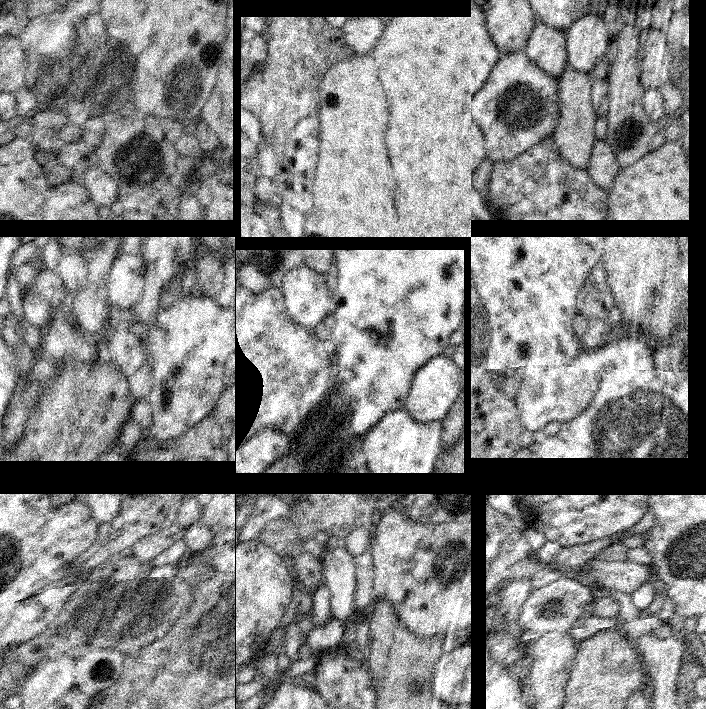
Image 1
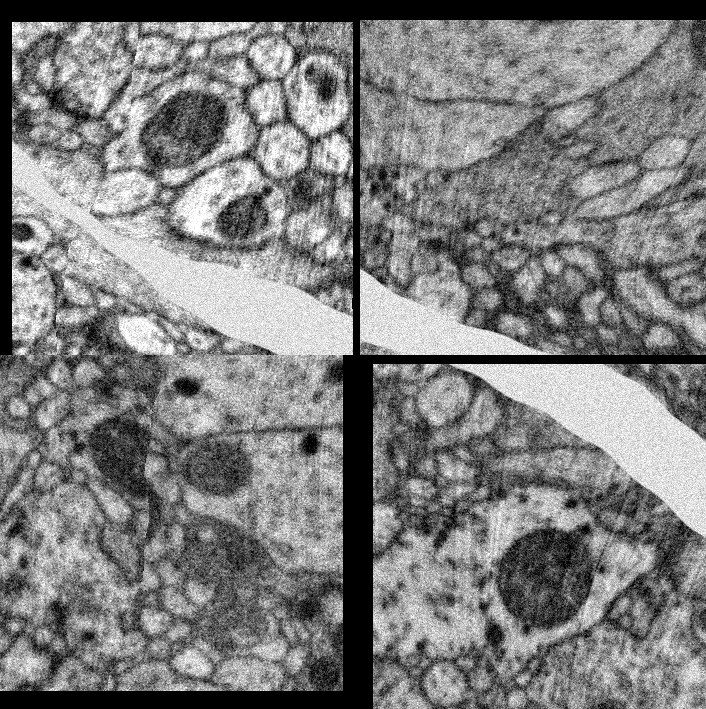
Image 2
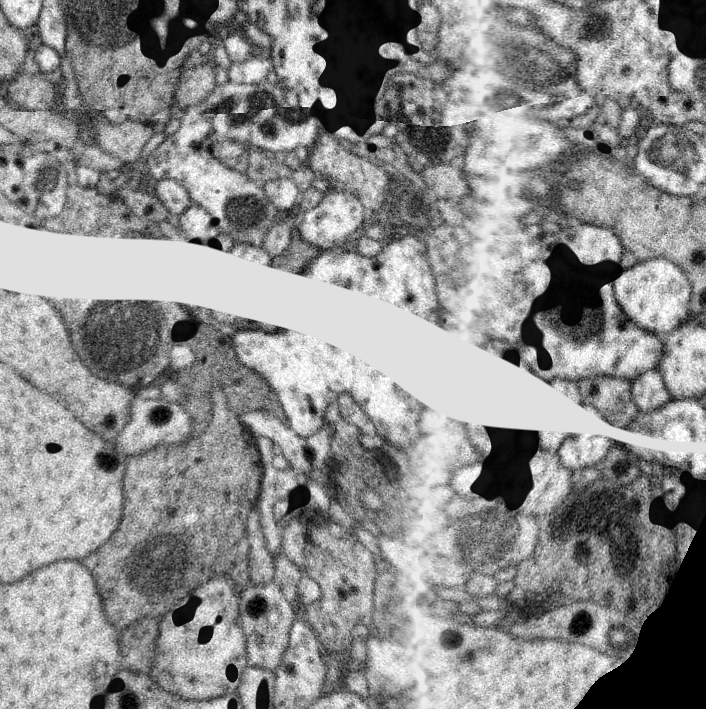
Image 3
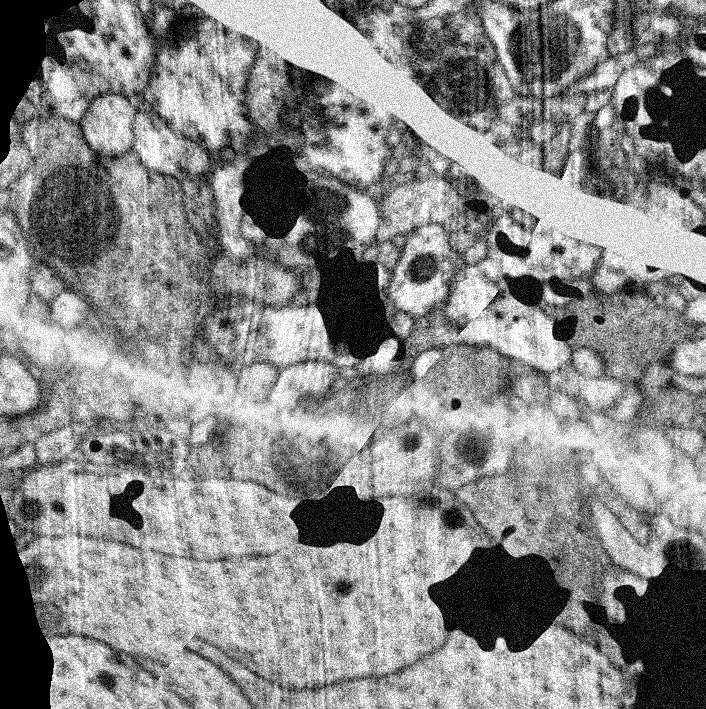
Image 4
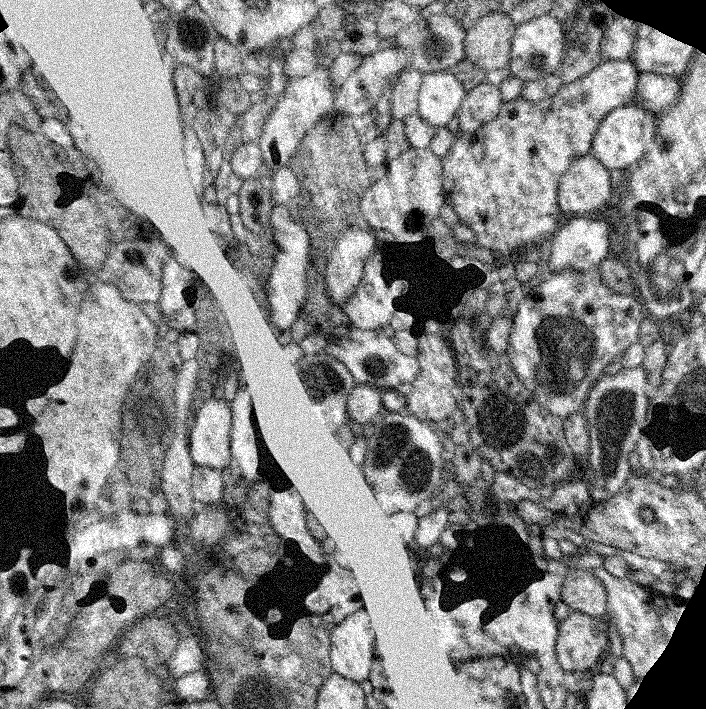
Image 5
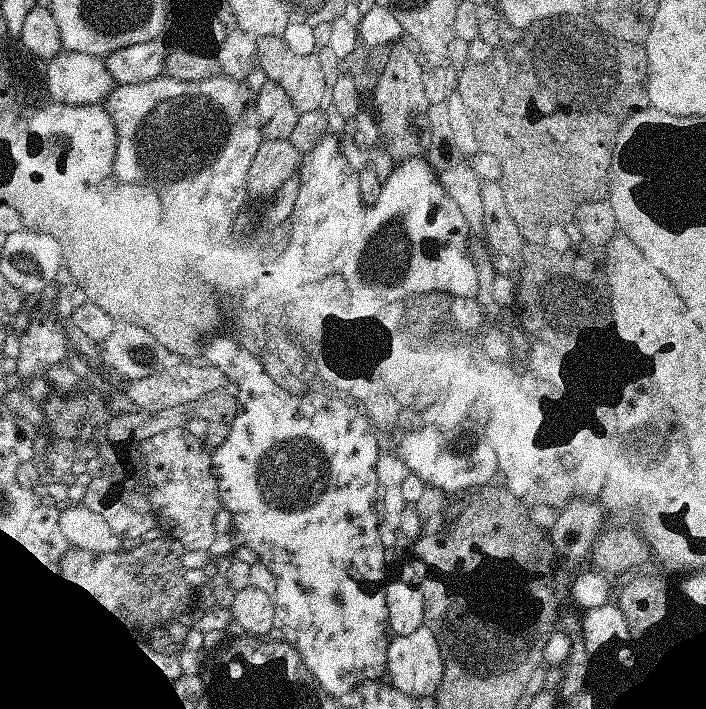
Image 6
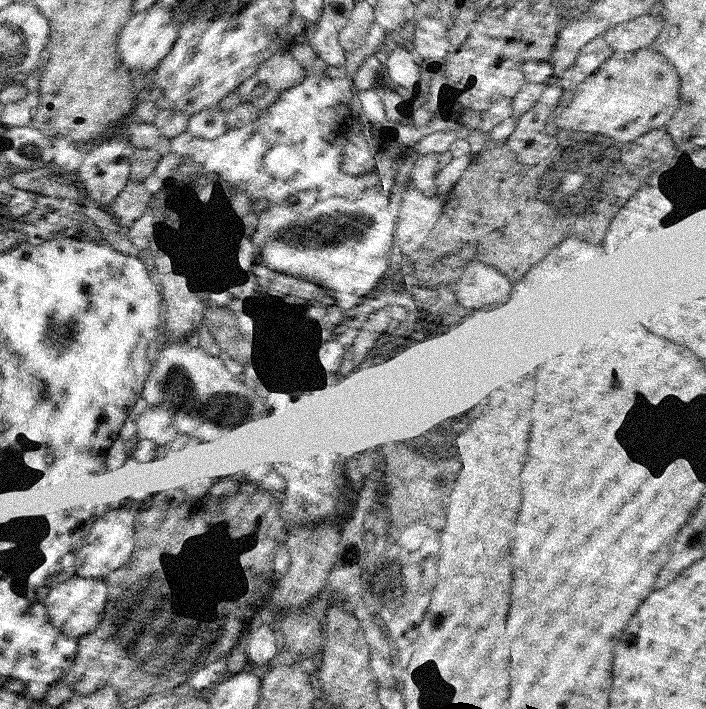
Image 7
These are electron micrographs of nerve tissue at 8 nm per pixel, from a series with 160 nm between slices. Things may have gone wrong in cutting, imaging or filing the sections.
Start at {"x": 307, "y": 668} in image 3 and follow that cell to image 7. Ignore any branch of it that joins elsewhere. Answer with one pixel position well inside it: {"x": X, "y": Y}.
{"x": 617, "y": 6}

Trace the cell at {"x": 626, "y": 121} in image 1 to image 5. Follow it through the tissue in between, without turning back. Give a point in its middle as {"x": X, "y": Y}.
{"x": 404, "y": 197}

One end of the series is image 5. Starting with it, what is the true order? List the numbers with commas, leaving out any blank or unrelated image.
5, 4, 3, 7, 6, 2, 1

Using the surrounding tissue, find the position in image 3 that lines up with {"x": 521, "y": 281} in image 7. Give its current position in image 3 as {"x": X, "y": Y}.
{"x": 110, "y": 458}

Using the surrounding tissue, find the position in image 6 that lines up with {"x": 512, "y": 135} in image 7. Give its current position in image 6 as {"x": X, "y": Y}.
{"x": 478, "y": 50}

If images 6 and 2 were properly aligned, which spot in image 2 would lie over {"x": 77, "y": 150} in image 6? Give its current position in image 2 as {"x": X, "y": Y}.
{"x": 237, "y": 197}

